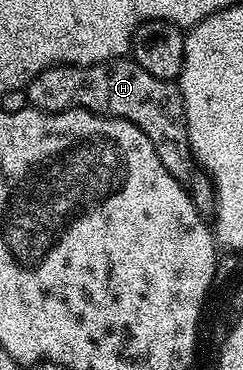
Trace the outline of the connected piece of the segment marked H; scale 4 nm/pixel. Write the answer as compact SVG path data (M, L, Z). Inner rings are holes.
M125 57L111 59L109 63L89 62L83 67L63 65L48 67L28 82L26 90L29 104L38 111L74 111L79 109L92 111L95 115L102 115L110 119L125 119L138 125L138 129L142 129L142 133L146 133L146 137L150 137L150 141L154 145L154 153L158 153L162 165L166 165L169 173L188 188L188 196L192 198L196 208L202 213L211 212L215 208L216 189L212 186L211 179L204 174L192 157L192 146L188 140L188 122L184 116L184 99L175 82L153 77L151 73L146 73L146 69L142 69L142 65L135 63L131 57Z

